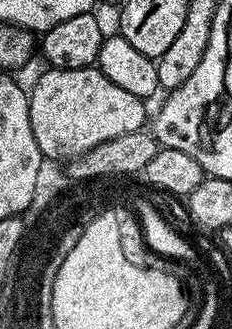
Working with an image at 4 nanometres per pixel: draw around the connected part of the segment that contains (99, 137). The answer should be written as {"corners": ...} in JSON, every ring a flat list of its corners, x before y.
{"corners":[[97,66,84,69,46,69,35,81,34,88,29,88,28,94,32,133,36,137,36,145,40,145,40,153,47,160,79,159,84,153,96,149,96,145,104,145,104,141,112,141,114,137,124,137,124,133,143,130,148,123,147,104,132,97,132,93,120,89,120,85,112,85,112,81,108,81,108,77,104,77]]}

